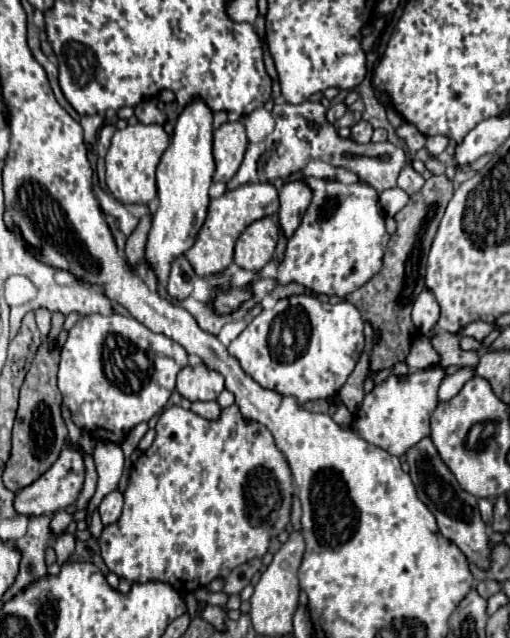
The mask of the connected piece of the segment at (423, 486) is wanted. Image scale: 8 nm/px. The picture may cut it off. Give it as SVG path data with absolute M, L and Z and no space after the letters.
M423 437L423 441L415 443L407 451L407 463L409 463L411 481L417 489L417 497L435 515L439 531L445 537L449 537L465 553L465 557L469 561L473 561L481 569L487 569L491 549L489 549L489 537L485 533L485 523L479 515L477 497L459 487L453 473L447 469L447 465L443 465L443 461L441 461L441 457L439 457L439 453L437 453L437 449L435 449L435 445L431 443L429 437Z

